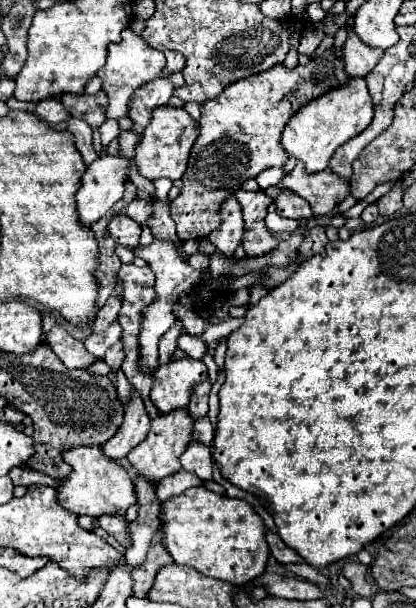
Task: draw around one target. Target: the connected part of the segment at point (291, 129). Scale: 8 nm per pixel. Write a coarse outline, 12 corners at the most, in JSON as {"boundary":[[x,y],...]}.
{"boundary":[[364,78],[310,100],[282,146],[308,172],[372,122]]}

